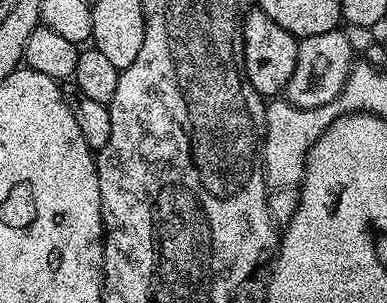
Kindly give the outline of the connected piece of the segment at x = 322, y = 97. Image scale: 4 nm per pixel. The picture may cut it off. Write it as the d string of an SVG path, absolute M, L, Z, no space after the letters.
M338 28L331 32L319 32L315 36L307 36L297 43L297 63L295 72L291 72L291 80L287 80L283 91L284 101L295 108L319 108L336 102L345 93L345 85L349 74L353 71L355 57L353 58L353 42L344 34L344 29Z

